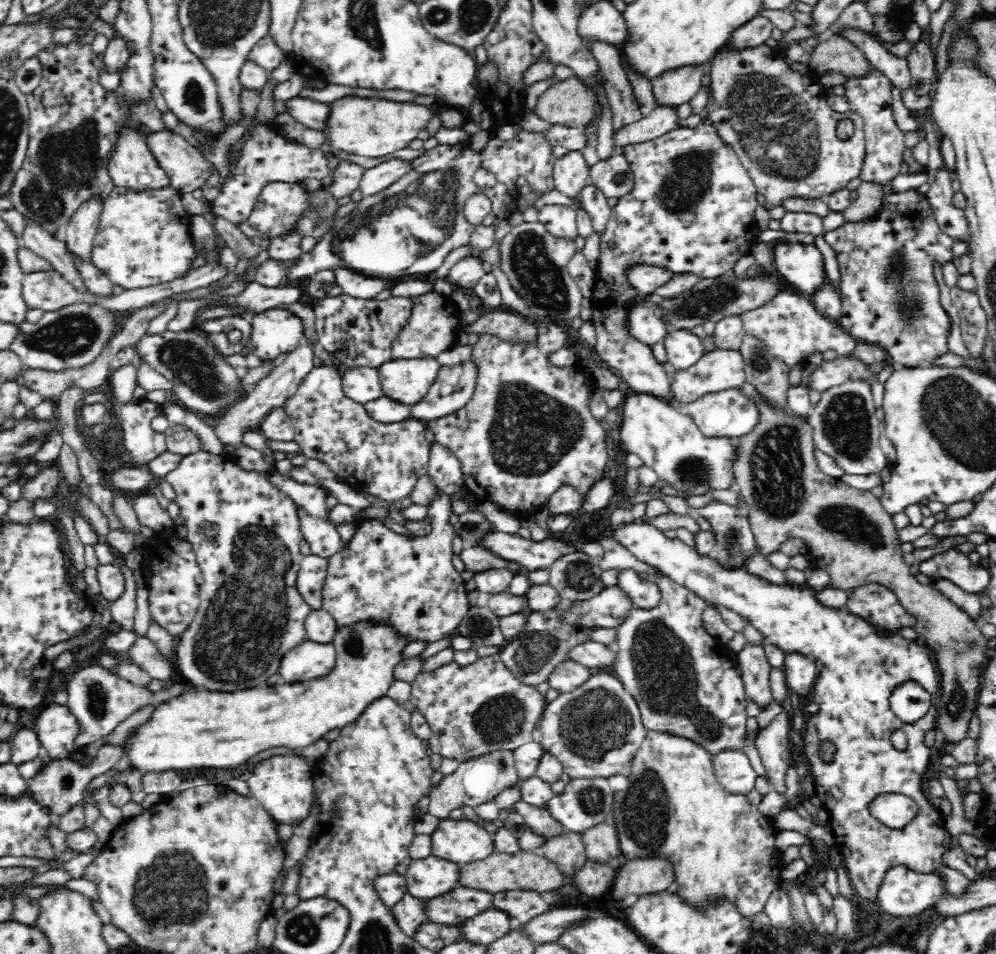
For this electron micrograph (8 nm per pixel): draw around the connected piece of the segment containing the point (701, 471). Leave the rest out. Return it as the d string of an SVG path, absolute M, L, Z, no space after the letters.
M637 393L626 397L620 406L620 440L628 453L637 454L646 466L654 469L659 480L665 481L677 491L698 496L713 489L730 489L733 479L726 468L728 461L733 460L733 446L728 437L706 437L688 415L674 407L668 406L664 399L646 393Z

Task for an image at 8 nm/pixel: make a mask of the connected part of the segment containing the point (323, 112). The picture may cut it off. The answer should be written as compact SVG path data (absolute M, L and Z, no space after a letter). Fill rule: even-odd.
M296 96L286 102L286 114L307 128L320 131L325 128L324 123L329 116L329 104Z

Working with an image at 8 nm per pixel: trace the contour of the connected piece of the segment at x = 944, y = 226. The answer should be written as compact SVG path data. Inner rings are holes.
M943 166L937 170L935 179L927 191L936 223L940 230L956 241L966 243L966 254L971 257L969 248L970 229L964 209L956 208L953 204L954 190L951 187L951 178L948 170Z

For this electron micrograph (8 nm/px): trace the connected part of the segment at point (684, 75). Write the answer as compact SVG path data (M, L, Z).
M708 64L702 67L680 68L651 81L656 104L666 108L678 108L690 100L704 86Z

